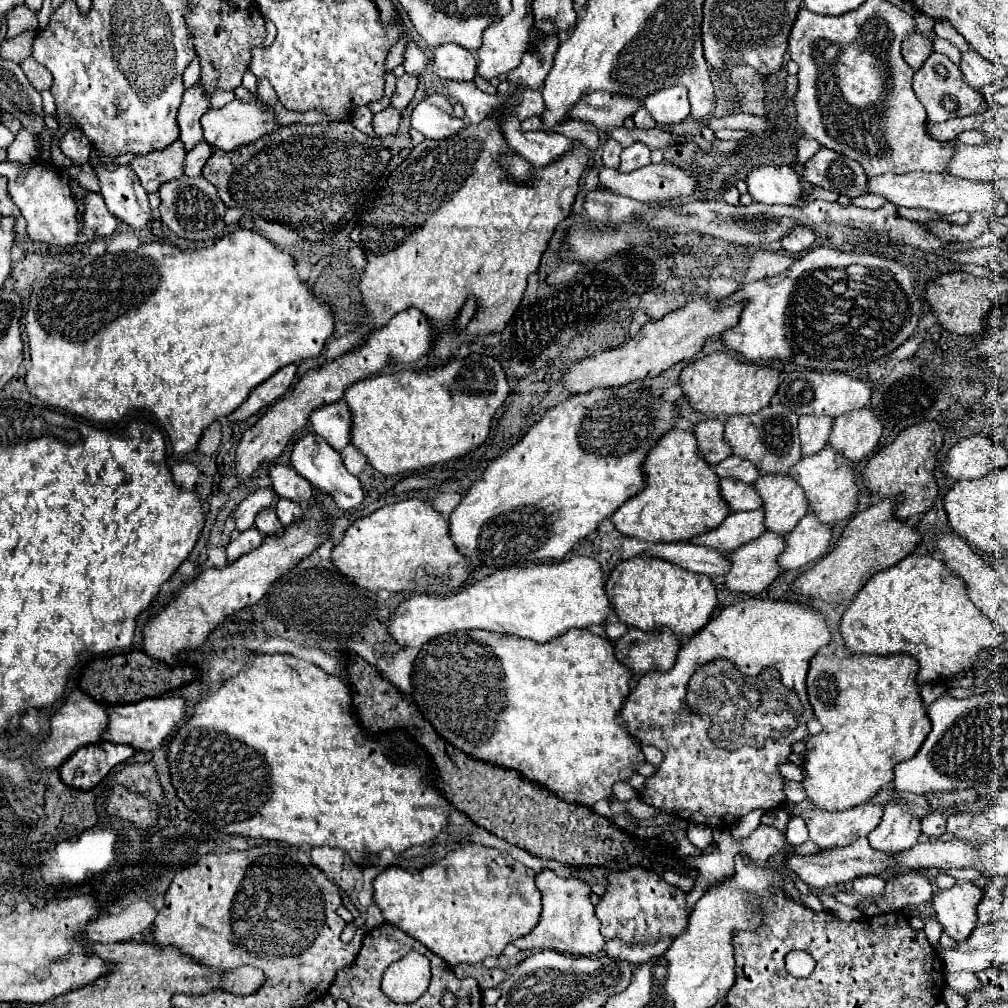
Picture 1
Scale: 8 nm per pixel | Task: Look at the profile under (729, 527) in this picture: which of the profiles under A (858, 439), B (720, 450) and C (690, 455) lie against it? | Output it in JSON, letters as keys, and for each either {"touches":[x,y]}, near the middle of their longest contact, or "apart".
{"A":"apart","B":"apart","C":{"touches":[711,528]}}

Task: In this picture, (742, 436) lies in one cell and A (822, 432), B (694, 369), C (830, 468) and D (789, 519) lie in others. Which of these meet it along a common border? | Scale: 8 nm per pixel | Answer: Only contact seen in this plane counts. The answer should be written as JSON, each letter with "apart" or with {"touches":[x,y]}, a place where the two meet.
{"A":{"touches":[799,436]},"B":{"touches":[748,414]},"C":{"touches":[793,464]},"D":{"touches":[772,474]}}

